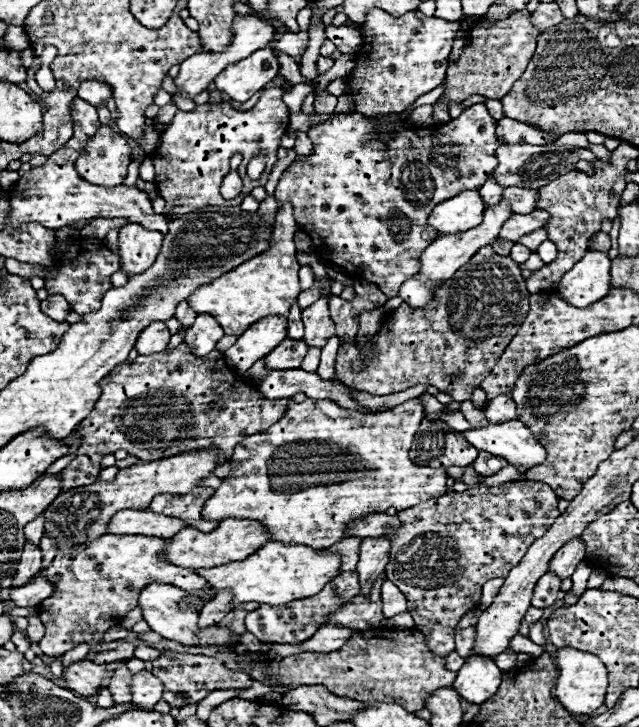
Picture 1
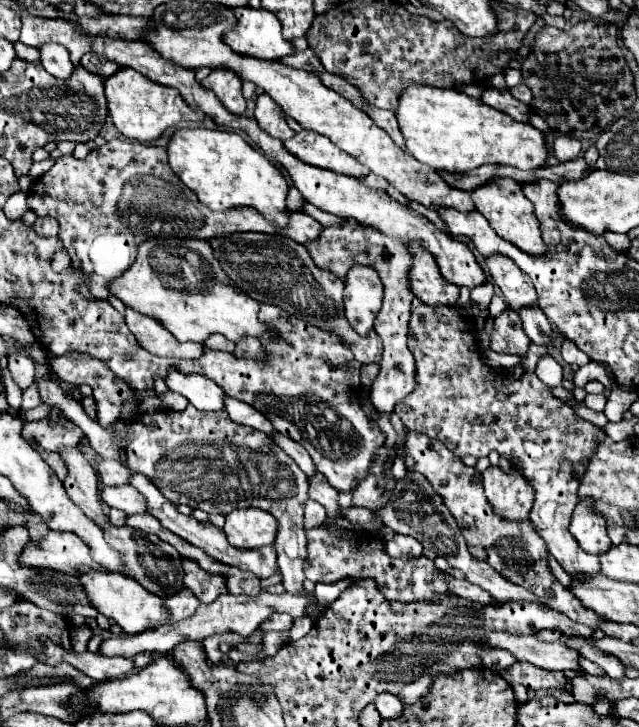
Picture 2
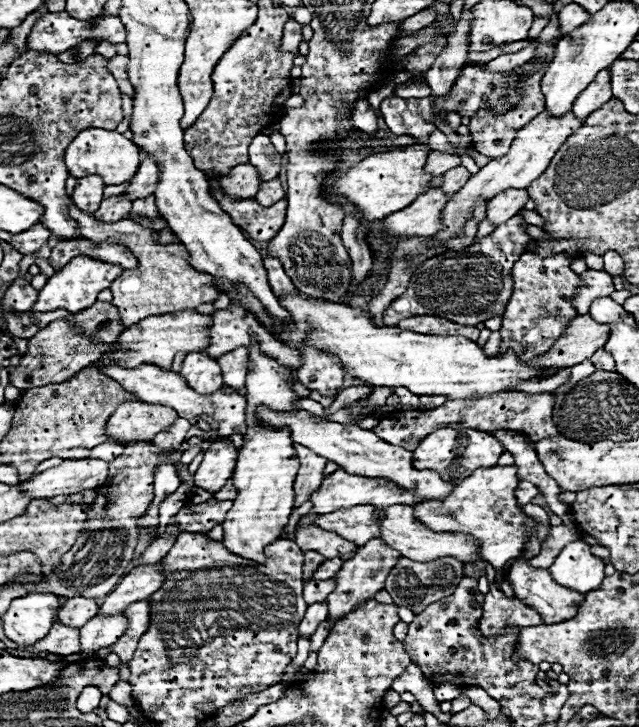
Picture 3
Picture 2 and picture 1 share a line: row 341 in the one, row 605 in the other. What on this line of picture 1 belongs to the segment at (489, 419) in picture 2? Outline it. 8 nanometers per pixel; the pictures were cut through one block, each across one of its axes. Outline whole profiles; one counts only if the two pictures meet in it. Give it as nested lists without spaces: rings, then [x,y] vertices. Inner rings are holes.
[[[504,482],[500,486],[478,486],[464,492],[448,492],[446,496],[428,500],[406,512],[396,512],[402,520],[400,528],[386,532],[390,540],[390,562],[386,564],[386,578],[392,580],[408,598],[408,612],[414,618],[416,630],[426,636],[428,648],[438,656],[448,656],[454,650],[452,630],[460,618],[478,606],[484,582],[492,578],[506,578],[510,568],[518,566],[528,546],[542,536],[550,524],[560,516],[558,496],[542,482]]]

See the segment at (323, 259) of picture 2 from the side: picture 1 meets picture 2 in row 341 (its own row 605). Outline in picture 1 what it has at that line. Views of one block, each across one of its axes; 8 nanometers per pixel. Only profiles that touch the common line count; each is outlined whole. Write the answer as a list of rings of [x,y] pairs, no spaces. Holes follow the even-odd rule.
[[[386,580],[382,584],[382,610],[385,618],[391,618],[394,615],[407,611],[407,600],[402,596],[402,592]]]

